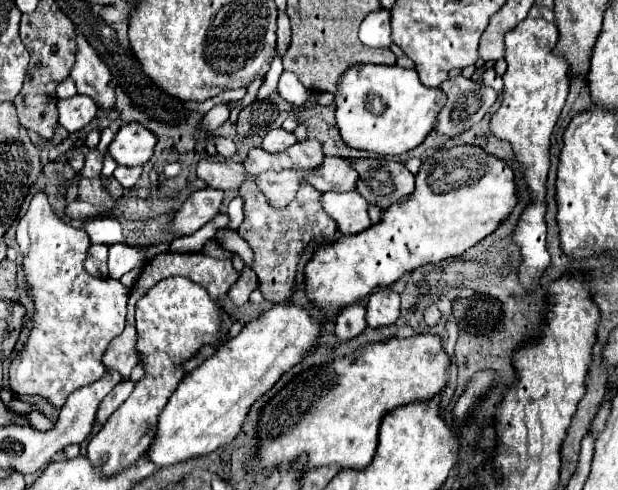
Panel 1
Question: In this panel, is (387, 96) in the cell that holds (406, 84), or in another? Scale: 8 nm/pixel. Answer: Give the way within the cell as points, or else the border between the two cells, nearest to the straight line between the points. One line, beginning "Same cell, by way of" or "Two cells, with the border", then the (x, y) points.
Same cell, by way of (396, 104)

